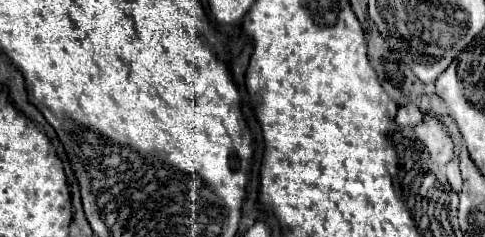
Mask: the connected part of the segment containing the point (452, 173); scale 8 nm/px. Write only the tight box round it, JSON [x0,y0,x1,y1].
[447,157,463,193]

